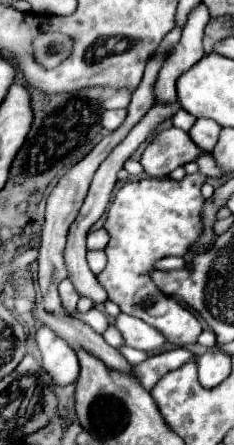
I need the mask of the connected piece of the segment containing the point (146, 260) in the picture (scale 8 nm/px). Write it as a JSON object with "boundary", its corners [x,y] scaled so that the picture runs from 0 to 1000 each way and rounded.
{"boundary":[[[838,387],[838,391],[795,391],[769,409],[718,404],[718,400],[692,400],[692,404],[684,400],[607,400],[607,404],[581,404],[573,413],[547,409],[504,427],[496,445],[479,449],[470,485],[444,499],[444,517],[470,530],[470,544],[453,553],[462,593],[419,616],[419,629],[453,647],[462,674],[496,679],[530,706],[598,715],[624,728],[641,728],[650,737],[667,737],[675,746],[692,746],[701,760],[744,778],[829,773],[863,746],[863,733],[838,719],[838,710],[821,701],[803,701],[795,692],[778,692],[744,670],[675,656],[675,647],[658,643],[641,620],[624,620],[624,611],[641,611],[658,602],[658,589],[684,580],[795,571],[795,562],[821,553],[821,544],[846,539],[846,530],[863,526],[855,472],[872,463],[872,445],[855,436],[855,422],[880,404],[889,404],[889,396],[872,396],[863,387]]]}

